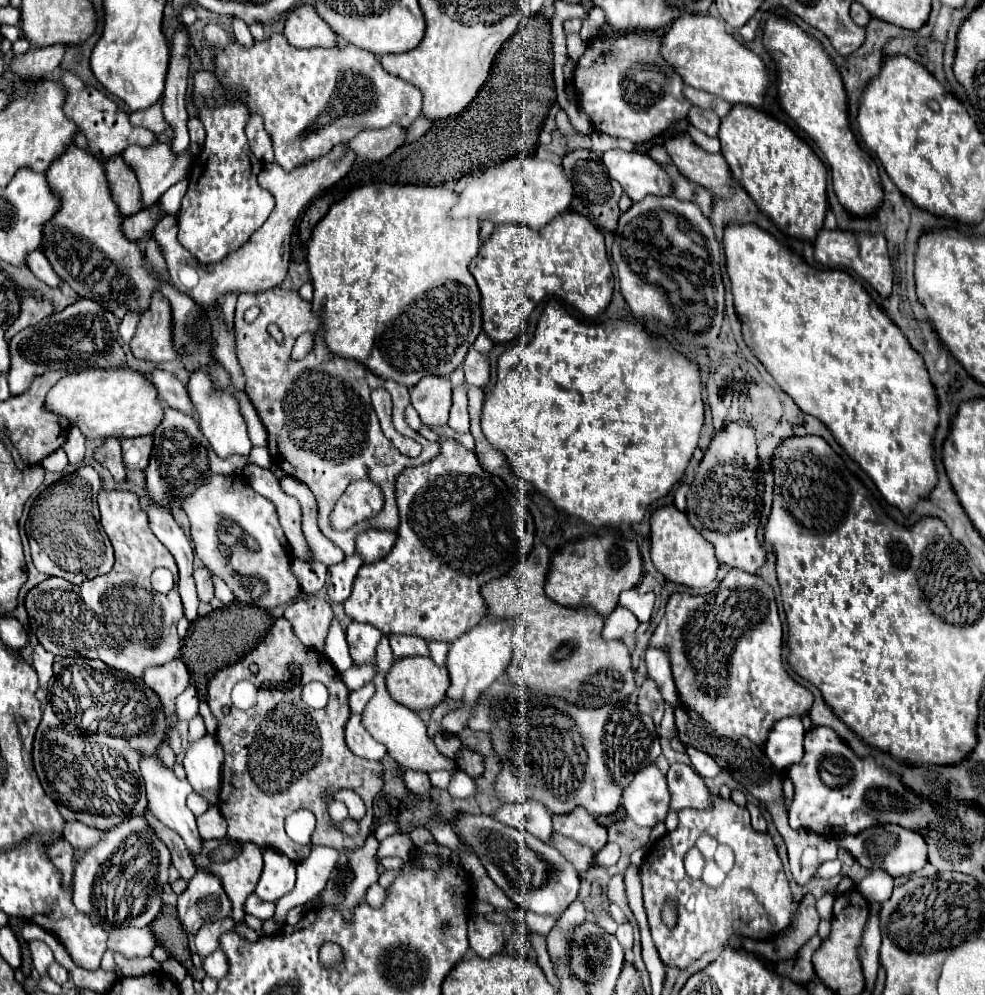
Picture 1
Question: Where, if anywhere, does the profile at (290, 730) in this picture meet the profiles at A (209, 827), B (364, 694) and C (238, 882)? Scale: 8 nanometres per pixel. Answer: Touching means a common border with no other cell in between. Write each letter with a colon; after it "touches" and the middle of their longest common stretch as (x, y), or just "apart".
A: touches (223, 818)
B: touches (348, 702)
C: touches (245, 841)

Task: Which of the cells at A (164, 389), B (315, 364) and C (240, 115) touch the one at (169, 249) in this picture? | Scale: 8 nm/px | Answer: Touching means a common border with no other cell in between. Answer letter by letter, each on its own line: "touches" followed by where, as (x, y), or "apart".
A: apart
B: touches (259, 291)
C: touches (238, 246)

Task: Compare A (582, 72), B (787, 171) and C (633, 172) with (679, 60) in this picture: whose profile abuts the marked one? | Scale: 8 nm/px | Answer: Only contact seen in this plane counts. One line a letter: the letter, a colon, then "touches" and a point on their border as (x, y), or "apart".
A: touches (667, 63)
B: touches (747, 104)
C: apart

